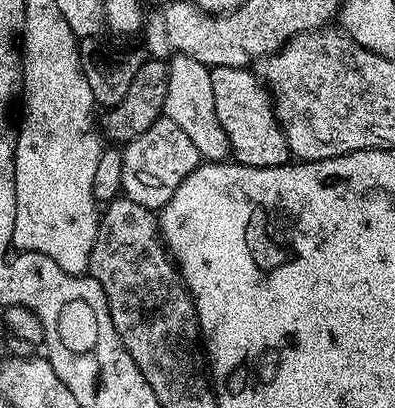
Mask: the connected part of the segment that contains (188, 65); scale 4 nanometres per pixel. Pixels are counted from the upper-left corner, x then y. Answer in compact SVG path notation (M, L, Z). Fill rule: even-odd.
M175 54L174 60L169 60L168 66L168 91L164 97L164 105L162 110L165 118L176 121L176 125L180 125L180 129L184 129L184 134L192 140L192 145L196 145L199 156L206 161L222 161L230 155L230 142L224 133L224 129L220 126L220 120L216 117L216 101L212 97L212 77L210 76L210 68L206 67L200 61L196 61L191 55Z

